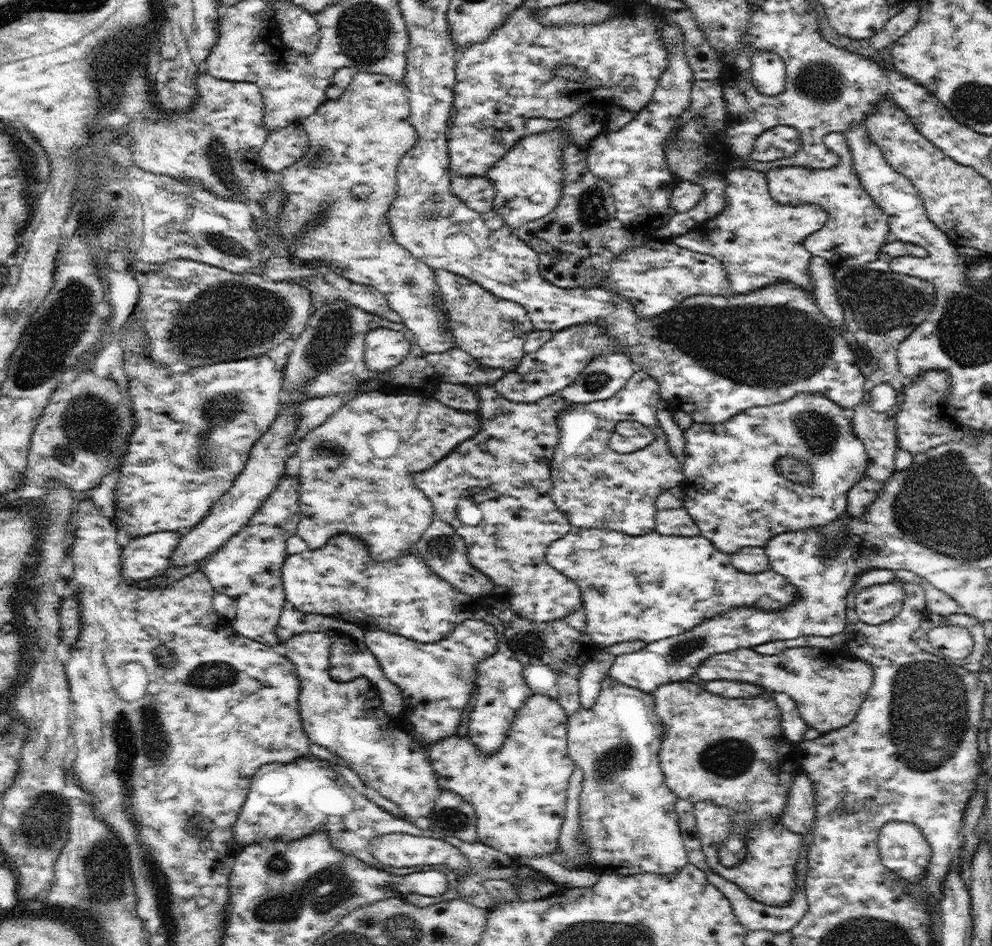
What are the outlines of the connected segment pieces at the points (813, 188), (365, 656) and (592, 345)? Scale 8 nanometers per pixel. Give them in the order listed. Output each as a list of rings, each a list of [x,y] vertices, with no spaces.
[[[831,132],[823,138],[823,146],[837,154],[839,164],[829,170],[807,170],[807,168],[771,168],[765,172],[767,188],[773,200],[779,204],[817,204],[825,214],[827,222],[813,234],[809,234],[803,242],[805,250],[811,252],[813,258],[827,260],[835,270],[857,266],[857,264],[869,264],[879,258],[881,248],[889,242],[889,220],[887,214],[877,206],[877,202],[865,192],[861,182],[855,176],[853,170],[853,158],[851,150],[847,146],[847,140],[843,134]]]
[[[287,600],[283,604],[283,610],[281,610],[281,616],[279,616],[279,622],[277,622],[277,628],[275,628],[275,634],[279,638],[279,648],[281,644],[285,644],[289,638],[297,636],[297,634],[305,634],[305,632],[325,632],[329,638],[331,638],[331,648],[329,648],[329,676],[335,680],[335,682],[347,682],[347,680],[353,680],[357,676],[365,676],[373,688],[379,692],[379,700],[381,700],[381,706],[383,706],[383,712],[393,716],[393,718],[403,718],[403,708],[405,708],[405,702],[403,702],[403,694],[399,690],[397,684],[393,684],[381,670],[381,666],[377,664],[377,660],[371,656],[369,648],[365,646],[365,630],[353,626],[353,624],[347,624],[343,620],[337,620],[337,618],[329,618],[329,616],[317,616],[317,614],[307,614],[307,612],[301,612],[301,610],[295,610]]]
[[[595,322],[573,324],[569,328],[553,332],[551,340],[545,342],[537,352],[525,354],[519,360],[517,368],[511,372],[505,372],[505,376],[501,376],[493,384],[493,388],[495,388],[497,396],[511,400],[511,402],[537,402],[545,396],[559,396],[563,392],[563,388],[573,384],[573,380],[587,368],[587,364],[595,356],[613,354],[613,352],[623,354],[619,340],[607,336],[601,326],[597,326]]]

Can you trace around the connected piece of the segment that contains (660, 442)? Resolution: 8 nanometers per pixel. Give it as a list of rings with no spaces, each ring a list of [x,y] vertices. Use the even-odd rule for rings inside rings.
[[[631,368],[627,384],[617,390],[607,400],[595,400],[589,404],[567,404],[559,416],[559,444],[555,446],[553,460],[551,460],[551,500],[557,504],[561,514],[569,520],[573,528],[601,528],[601,530],[617,530],[629,536],[645,536],[655,530],[655,516],[657,516],[657,496],[665,490],[679,486],[683,482],[683,466],[681,462],[669,452],[667,438],[657,420],[659,408],[659,384],[643,370]],[[621,420],[639,422],[655,430],[655,442],[641,448],[639,452],[619,454],[609,446],[609,438],[615,432],[615,424]]]

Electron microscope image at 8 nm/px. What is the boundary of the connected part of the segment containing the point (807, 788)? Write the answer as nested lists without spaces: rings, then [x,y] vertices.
[[[801,768],[799,774],[795,774],[783,814],[779,818],[785,828],[789,828],[795,834],[807,834],[813,830],[815,824],[815,794],[813,794],[813,782],[809,780],[807,772]]]

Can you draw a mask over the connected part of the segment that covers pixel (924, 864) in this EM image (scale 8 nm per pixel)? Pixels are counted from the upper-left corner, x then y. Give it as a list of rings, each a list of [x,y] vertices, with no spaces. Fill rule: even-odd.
[[[889,822],[883,824],[883,828],[879,830],[879,856],[881,856],[881,864],[885,868],[889,868],[895,876],[905,878],[907,884],[913,882],[921,882],[925,878],[925,872],[929,868],[929,860],[933,856],[933,850],[927,842],[927,838],[923,836],[923,832],[911,824],[911,822]]]

